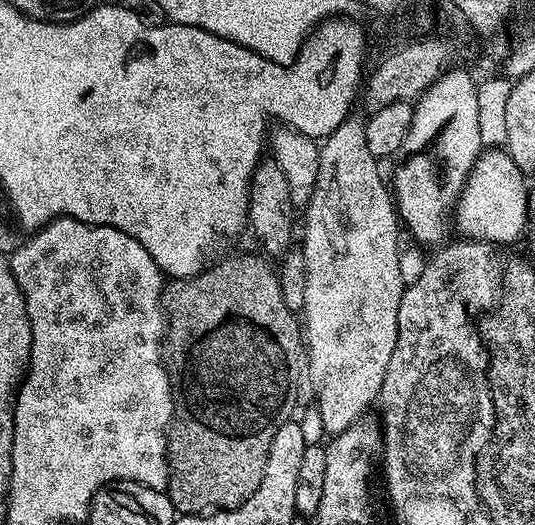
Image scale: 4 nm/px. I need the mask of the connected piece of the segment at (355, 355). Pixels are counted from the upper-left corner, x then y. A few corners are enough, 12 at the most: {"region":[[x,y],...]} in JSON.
{"region":[[355,115],[301,221],[305,373],[324,431],[376,404],[401,222]]}

